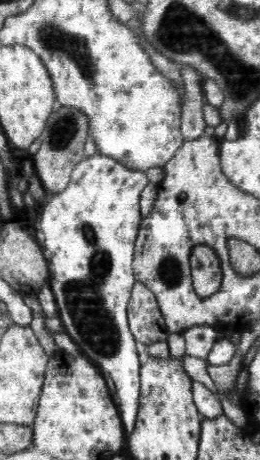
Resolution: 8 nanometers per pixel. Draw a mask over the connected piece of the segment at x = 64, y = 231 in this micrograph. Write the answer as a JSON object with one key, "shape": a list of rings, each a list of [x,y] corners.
{"shape":[[[96,153],[79,162],[73,168],[69,185],[50,195],[42,204],[41,221],[36,228],[42,249],[51,253],[48,260],[50,280],[47,284],[55,296],[64,332],[76,343],[81,355],[92,360],[101,371],[109,373],[114,381],[114,400],[120,410],[126,437],[133,431],[139,412],[141,365],[135,348],[136,338],[128,324],[128,301],[137,282],[132,261],[134,243],[142,221],[139,198],[148,182],[145,172],[129,169],[113,157]]]}

